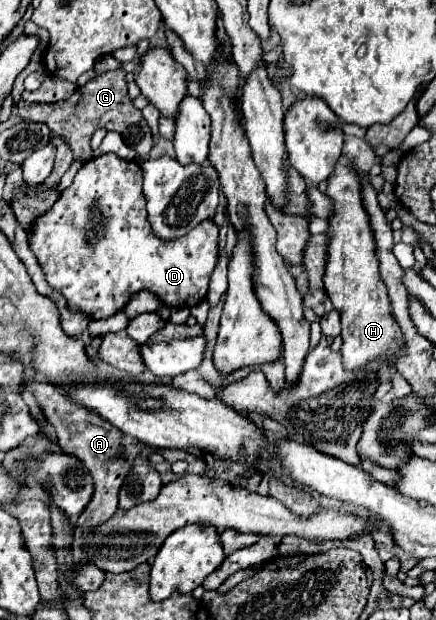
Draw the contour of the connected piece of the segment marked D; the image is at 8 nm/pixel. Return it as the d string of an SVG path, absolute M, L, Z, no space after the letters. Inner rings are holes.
M114 153L86 161L74 177L74 183L60 193L52 209L32 223L28 239L46 283L66 299L70 311L84 313L90 319L116 315L142 289L152 291L166 307L192 307L206 297L208 281L218 261L218 227L214 221L200 223L192 233L176 241L162 241L152 233L142 195L142 167L138 161L126 161Z

